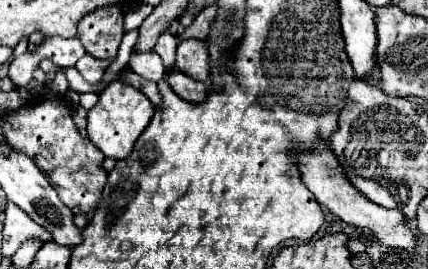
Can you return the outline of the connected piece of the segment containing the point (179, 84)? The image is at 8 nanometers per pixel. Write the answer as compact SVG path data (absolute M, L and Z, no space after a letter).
M172 69L166 77L168 85L186 101L204 101L204 93L208 93L208 83L202 81L192 81L186 73L180 73L180 69Z

